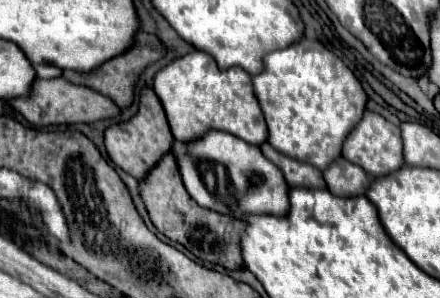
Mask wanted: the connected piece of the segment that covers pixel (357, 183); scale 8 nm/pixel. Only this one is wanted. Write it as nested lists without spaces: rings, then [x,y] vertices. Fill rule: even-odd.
[[[344,157],[336,159],[326,171],[324,171],[324,179],[328,185],[328,191],[336,197],[352,197],[352,195],[366,195],[368,185],[370,185],[370,177],[368,173],[346,161]]]

